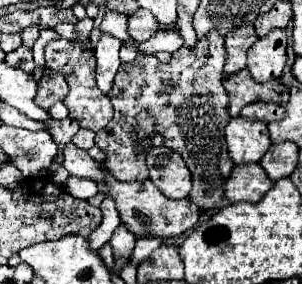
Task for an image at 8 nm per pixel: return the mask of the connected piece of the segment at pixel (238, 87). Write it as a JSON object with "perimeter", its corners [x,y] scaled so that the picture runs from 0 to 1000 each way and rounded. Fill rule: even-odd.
{"perimeter":[[[818,239],[772,261],[765,275],[738,275],[738,303],[758,331],[758,401],[765,408],[791,408],[805,373],[858,359],[858,352],[917,359],[924,338],[944,324],[944,296],[930,282],[904,282],[877,296],[838,289]]]}

